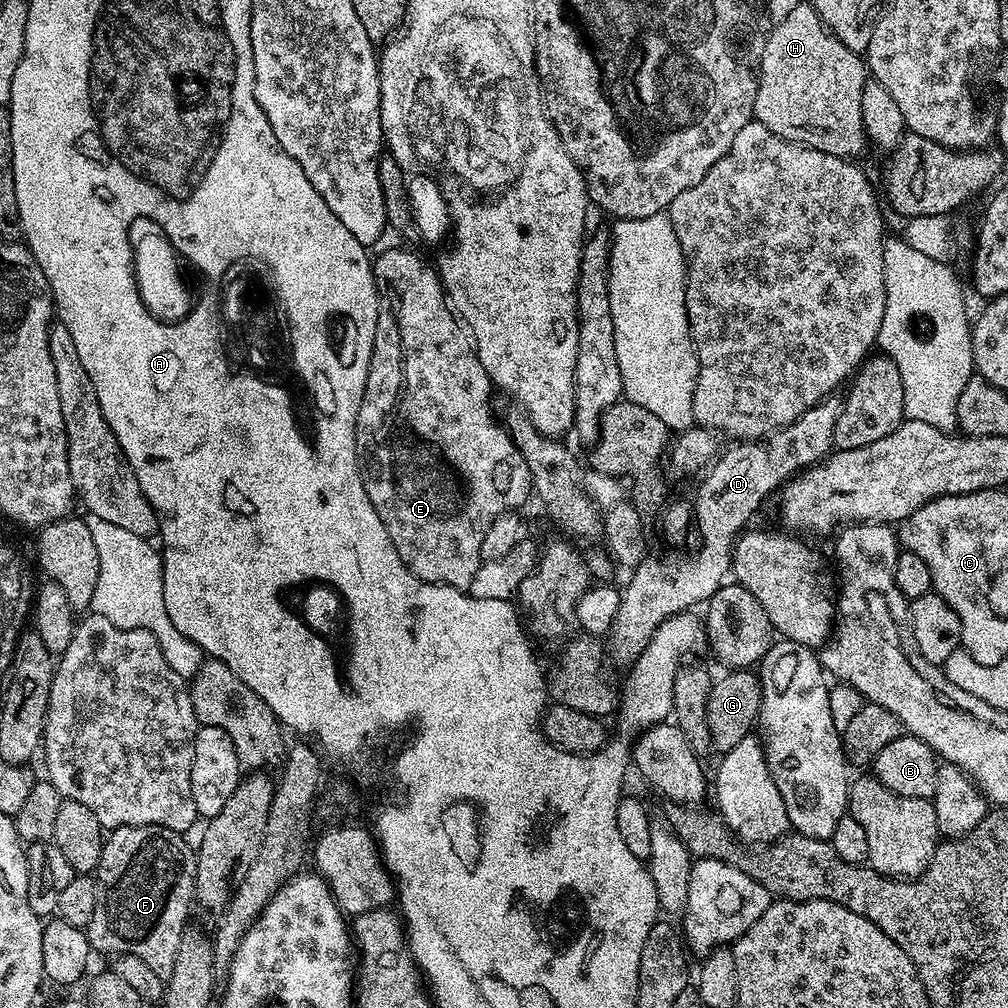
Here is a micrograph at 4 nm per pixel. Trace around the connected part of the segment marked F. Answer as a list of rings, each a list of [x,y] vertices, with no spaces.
[[[157,824],[146,826],[122,826],[107,833],[100,865],[96,867],[98,906],[94,906],[94,918],[86,929],[88,946],[93,953],[112,952],[142,958],[154,974],[169,977],[174,970],[178,946],[189,927],[188,907],[194,904],[196,891],[196,853],[184,841],[183,835]]]

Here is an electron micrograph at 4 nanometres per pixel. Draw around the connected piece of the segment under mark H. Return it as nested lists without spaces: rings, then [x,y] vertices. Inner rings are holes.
[[[802,2],[798,6],[794,6],[794,10],[790,10],[790,14],[786,18],[782,18],[782,22],[778,22],[771,29],[773,32],[767,33],[764,40],[764,49],[760,55],[760,70],[758,73],[758,90],[756,91],[756,101],[752,107],[755,119],[760,121],[762,126],[766,126],[776,136],[781,136],[783,140],[790,140],[793,144],[805,144],[807,148],[814,150],[822,150],[826,154],[834,154],[845,158],[856,158],[856,155],[863,150],[864,144],[866,148],[866,137],[864,134],[864,119],[862,118],[862,90],[866,79],[866,64],[862,59],[861,53],[850,50],[842,43],[835,34],[825,28],[824,23],[818,18],[818,14],[811,8],[807,2]]]

